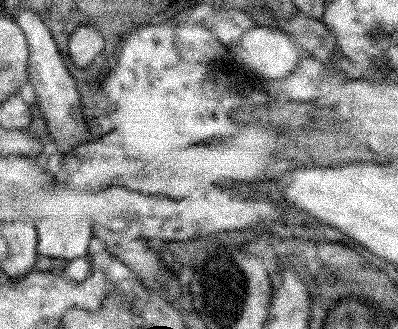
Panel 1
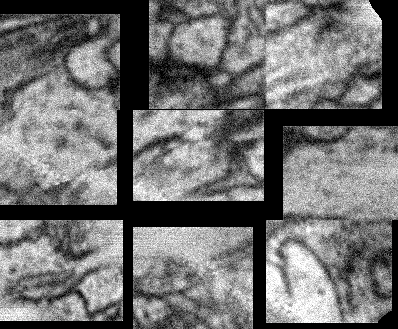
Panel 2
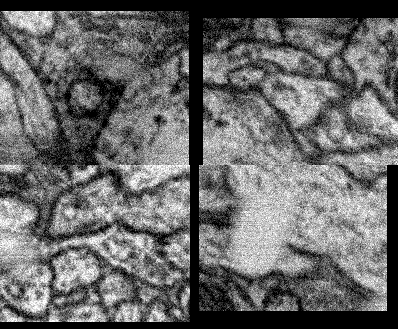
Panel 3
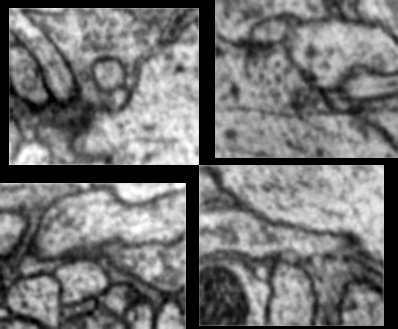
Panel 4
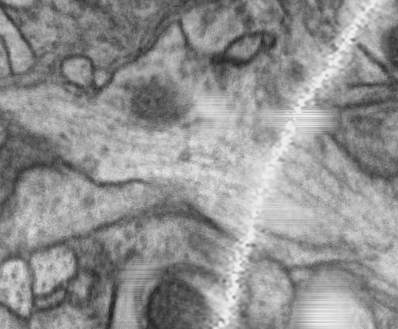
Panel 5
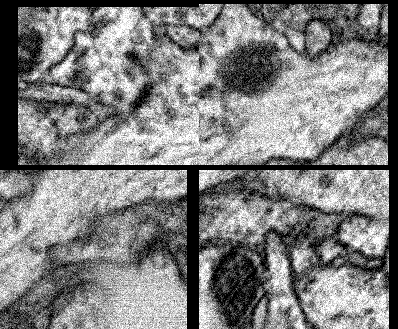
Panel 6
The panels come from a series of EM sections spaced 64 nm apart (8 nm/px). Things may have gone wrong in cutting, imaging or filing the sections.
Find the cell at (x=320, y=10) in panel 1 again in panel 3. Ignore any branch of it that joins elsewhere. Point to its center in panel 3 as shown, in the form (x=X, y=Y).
(x=300, y=36)

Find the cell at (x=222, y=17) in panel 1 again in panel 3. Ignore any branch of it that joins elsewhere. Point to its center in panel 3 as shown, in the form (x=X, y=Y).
(x=245, y=78)

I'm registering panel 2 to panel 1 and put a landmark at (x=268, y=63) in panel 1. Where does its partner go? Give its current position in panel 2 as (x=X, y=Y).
(x=197, y=54)

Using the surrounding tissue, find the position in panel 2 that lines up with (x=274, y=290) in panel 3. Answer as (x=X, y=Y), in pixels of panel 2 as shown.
(x=277, y=235)

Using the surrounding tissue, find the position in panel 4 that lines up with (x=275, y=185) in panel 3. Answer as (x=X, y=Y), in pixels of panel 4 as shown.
(x=278, y=178)

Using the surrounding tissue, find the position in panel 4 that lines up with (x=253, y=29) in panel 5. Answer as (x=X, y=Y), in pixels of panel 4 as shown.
(x=278, y=12)

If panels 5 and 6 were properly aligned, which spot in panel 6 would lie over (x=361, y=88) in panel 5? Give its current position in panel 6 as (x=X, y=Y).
(x=72, y=90)

